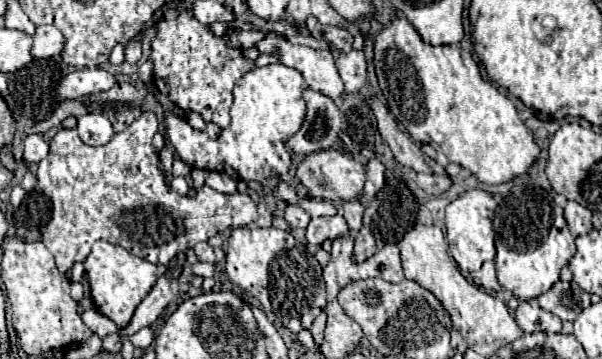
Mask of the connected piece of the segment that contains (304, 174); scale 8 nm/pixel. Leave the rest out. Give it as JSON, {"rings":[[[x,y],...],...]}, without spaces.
{"rings":[[[324,149],[324,151],[308,155],[300,163],[300,167],[296,171],[296,181],[302,183],[302,185],[306,185],[310,189],[312,197],[328,199],[328,201],[334,201],[334,203],[358,197],[362,193],[364,179],[366,179],[364,167],[360,163],[356,163],[352,157],[342,155],[342,153],[334,151],[334,149]]]}

